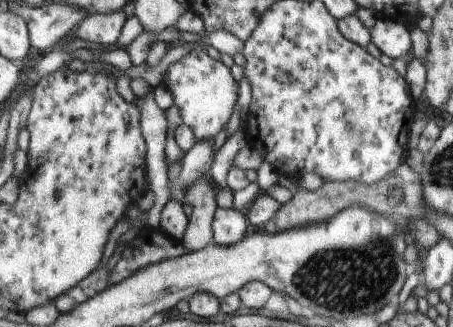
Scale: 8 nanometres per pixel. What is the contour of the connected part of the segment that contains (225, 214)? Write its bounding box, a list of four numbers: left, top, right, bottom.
[213,208,252,246]

